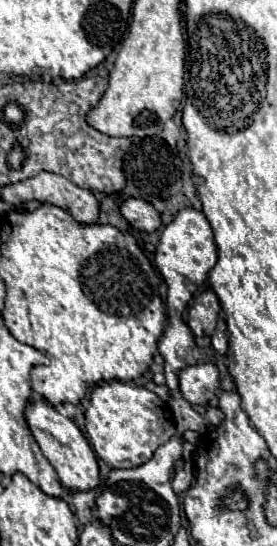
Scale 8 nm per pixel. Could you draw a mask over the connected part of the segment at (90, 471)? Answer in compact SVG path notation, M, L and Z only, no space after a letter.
M30 401L26 409L26 419L32 429L34 439L38 441L44 457L50 461L50 465L56 469L62 485L66 489L76 489L76 491L90 491L96 489L100 483L100 471L98 471L98 461L94 451L90 449L88 439L84 433L76 427L76 423L64 415L60 415L54 407L48 407L40 401Z

